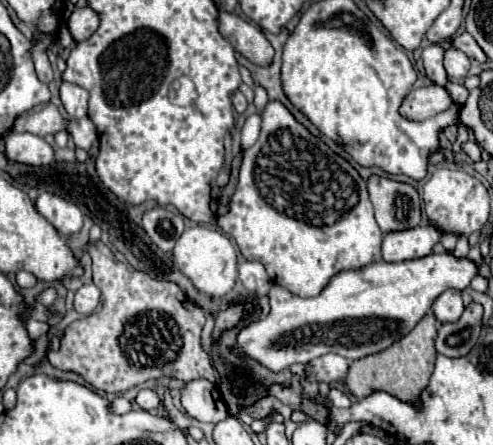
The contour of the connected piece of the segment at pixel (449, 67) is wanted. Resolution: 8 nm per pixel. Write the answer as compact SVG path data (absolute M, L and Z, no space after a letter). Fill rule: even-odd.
M450 47L446 51L446 55L444 55L444 67L446 67L446 73L450 77L454 77L454 79L466 77L468 75L468 69L470 69L470 59L462 51Z

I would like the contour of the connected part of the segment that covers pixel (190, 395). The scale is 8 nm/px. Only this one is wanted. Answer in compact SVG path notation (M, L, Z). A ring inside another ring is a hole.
M194 379L186 383L182 389L182 407L190 417L206 423L218 423L228 415L222 395L208 379Z

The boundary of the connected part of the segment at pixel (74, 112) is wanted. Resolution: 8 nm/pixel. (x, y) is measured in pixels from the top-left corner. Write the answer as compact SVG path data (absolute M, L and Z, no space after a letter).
M62 83L60 85L60 99L62 99L62 105L70 117L74 117L74 119L86 117L86 113L88 113L86 89L82 89L74 83Z

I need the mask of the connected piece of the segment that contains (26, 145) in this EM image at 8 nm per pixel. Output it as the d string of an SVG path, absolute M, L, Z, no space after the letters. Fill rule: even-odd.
M12 131L6 137L6 155L10 161L24 165L50 165L54 161L54 149L38 135Z

